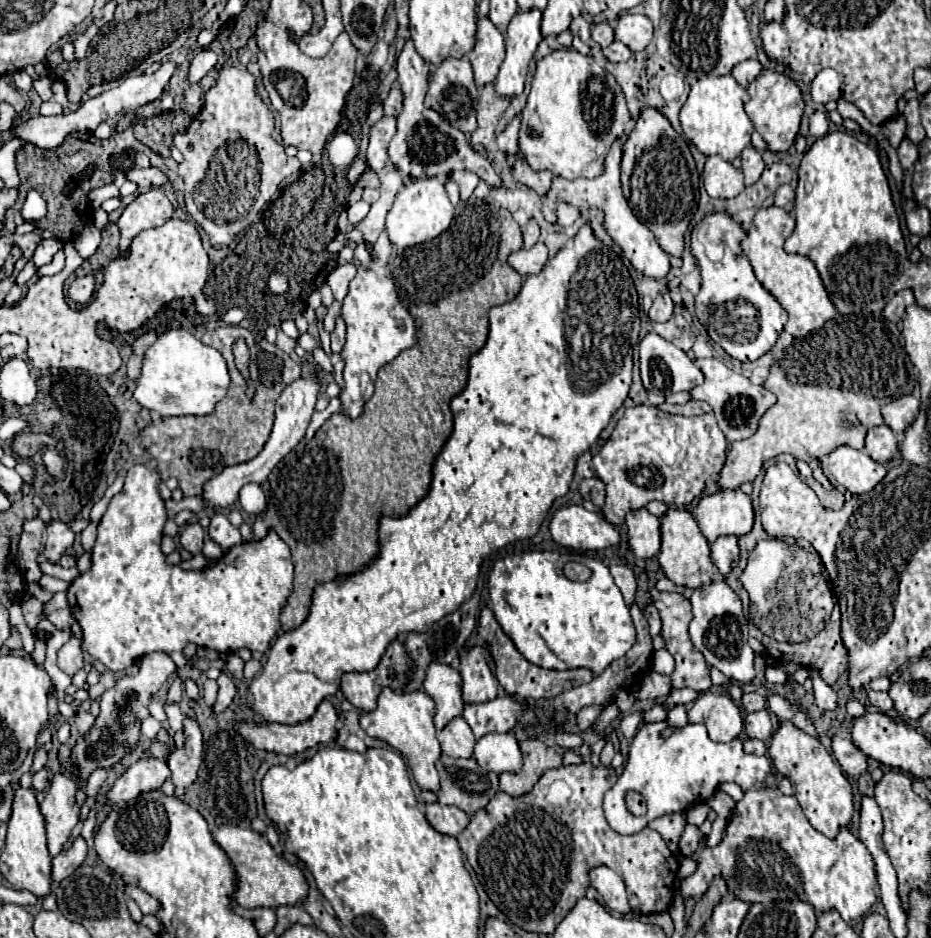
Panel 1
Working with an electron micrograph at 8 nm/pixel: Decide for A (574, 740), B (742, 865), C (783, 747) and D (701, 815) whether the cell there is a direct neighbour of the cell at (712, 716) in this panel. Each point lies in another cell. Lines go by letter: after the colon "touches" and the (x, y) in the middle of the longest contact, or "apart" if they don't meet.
A: apart
B: apart
C: apart
D: apart

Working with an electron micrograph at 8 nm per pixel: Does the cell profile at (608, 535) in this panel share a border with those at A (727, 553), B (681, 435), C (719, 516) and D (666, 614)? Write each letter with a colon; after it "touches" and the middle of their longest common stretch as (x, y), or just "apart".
A: apart
B: touches (606, 518)
C: apart
D: apart

